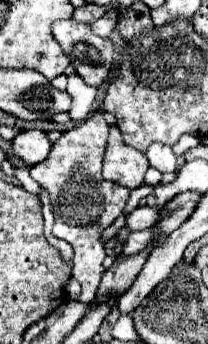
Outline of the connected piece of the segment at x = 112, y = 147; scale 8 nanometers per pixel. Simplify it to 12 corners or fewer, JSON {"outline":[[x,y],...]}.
{"outline":[[111,125],[103,177],[127,189],[143,183],[147,157]]}

